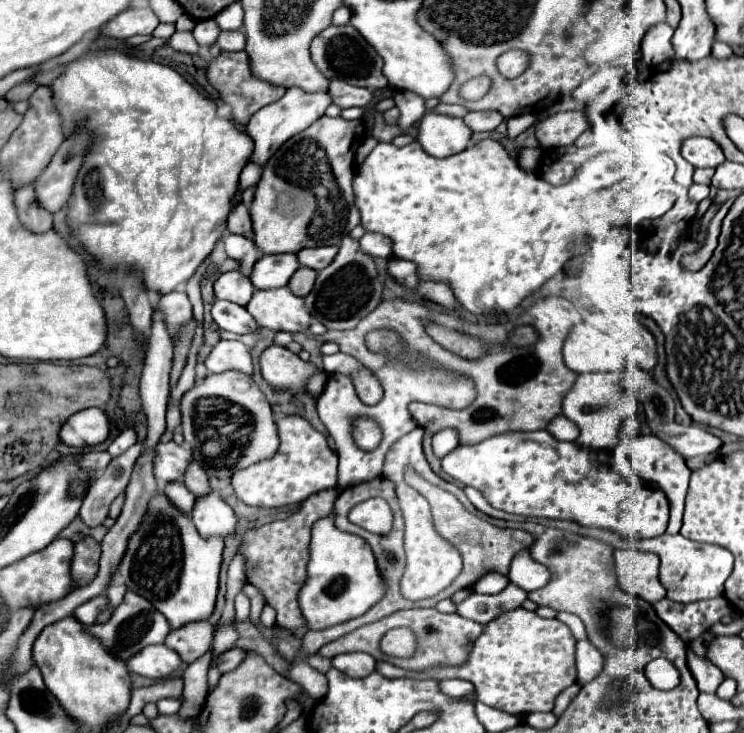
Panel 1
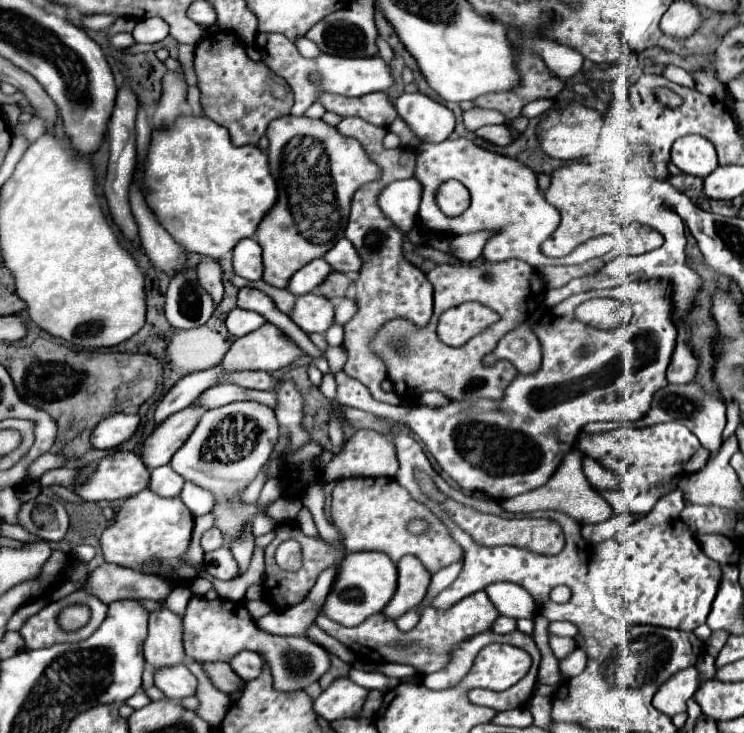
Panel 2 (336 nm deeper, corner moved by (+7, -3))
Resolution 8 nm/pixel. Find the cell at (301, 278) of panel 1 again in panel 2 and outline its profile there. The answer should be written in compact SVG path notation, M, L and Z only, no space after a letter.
M335 272L335 274L329 274L329 278L317 290L325 298L343 298L343 296L349 294L351 284L353 284L353 278L349 274Z

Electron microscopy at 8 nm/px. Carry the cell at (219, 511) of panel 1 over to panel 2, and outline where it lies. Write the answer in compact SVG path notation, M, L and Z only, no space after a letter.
M221 546L219 550L205 554L205 570L217 580L233 580L239 572L237 562L227 546Z

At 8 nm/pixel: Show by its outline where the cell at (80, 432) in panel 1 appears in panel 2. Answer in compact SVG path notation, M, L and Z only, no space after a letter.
M113 414L95 426L91 434L91 444L99 450L115 450L137 432L137 426L137 414Z

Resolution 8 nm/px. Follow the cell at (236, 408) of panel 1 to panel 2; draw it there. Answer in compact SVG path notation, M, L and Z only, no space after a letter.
M233 402L215 410L207 410L189 440L171 458L171 468L185 480L215 492L231 496L249 486L279 438L275 412L259 402Z

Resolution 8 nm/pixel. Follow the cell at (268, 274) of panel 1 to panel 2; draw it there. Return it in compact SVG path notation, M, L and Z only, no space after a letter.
M319 258L319 260L313 260L309 262L307 266L303 266L299 272L293 274L293 278L289 280L289 292L293 292L295 296L299 294L309 294L313 290L319 288L321 282L325 282L325 278L331 274L331 266Z

